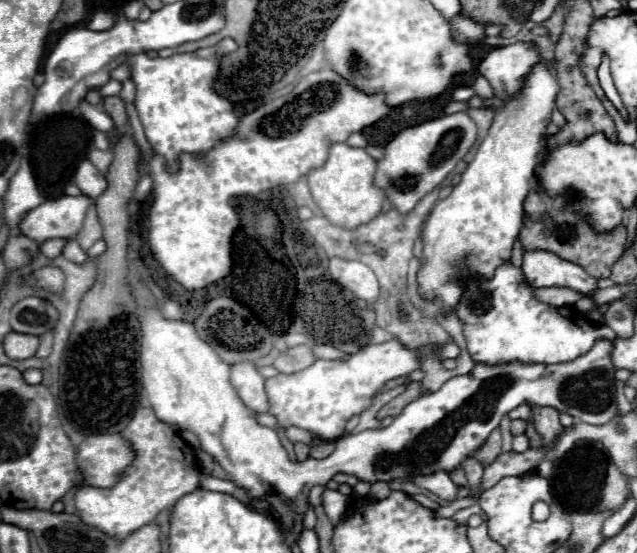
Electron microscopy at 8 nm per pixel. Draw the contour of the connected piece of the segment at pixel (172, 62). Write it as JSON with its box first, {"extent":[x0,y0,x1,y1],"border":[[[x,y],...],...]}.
{"extent":[123,38,237,170],"border":[[[225,38],[217,46],[197,52],[173,54],[169,58],[151,58],[147,52],[139,52],[123,62],[129,66],[131,80],[135,82],[135,108],[145,136],[153,152],[167,158],[169,170],[177,170],[181,152],[207,152],[233,134],[237,124],[233,104],[213,90],[213,82],[219,76],[219,56],[231,50],[237,50],[237,44]]]}

